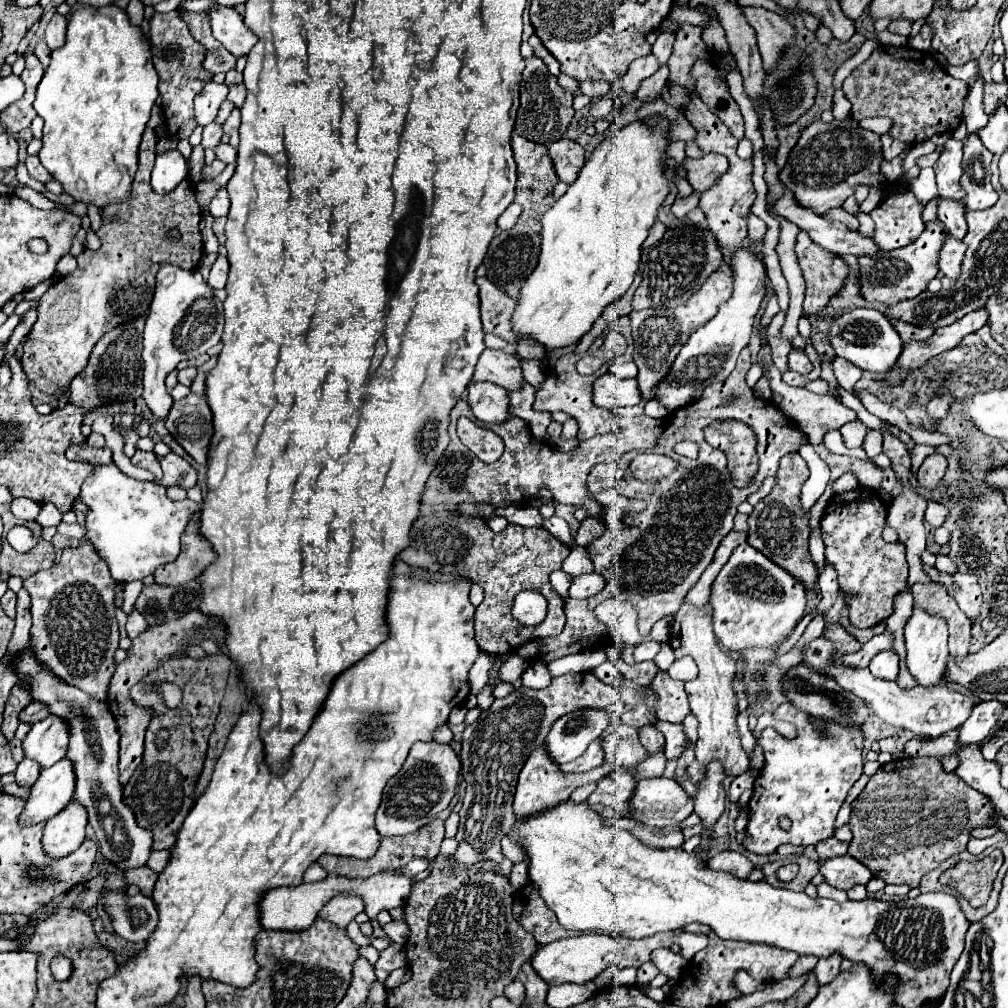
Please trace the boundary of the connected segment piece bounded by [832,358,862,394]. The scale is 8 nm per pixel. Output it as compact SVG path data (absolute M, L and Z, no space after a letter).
M836 358L836 360L832 362L832 368L834 368L834 374L836 374L836 378L838 378L838 384L840 384L842 388L846 388L846 391L854 394L854 385L860 380L862 370L856 368L856 366L852 366L852 364L848 364L848 362L842 360L842 358Z

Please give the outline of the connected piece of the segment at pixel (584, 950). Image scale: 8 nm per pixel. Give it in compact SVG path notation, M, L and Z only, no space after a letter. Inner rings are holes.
M582 934L582 936L564 938L564 940L556 940L552 944L540 946L532 958L532 966L540 974L540 978L550 986L552 984L566 984L566 982L586 984L586 982L592 982L606 966L620 964L620 960L622 960L622 948L612 936L608 936L608 934Z

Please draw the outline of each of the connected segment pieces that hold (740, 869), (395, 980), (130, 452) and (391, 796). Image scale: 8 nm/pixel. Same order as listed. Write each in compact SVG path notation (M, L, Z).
M730 850L720 852L714 858L710 858L710 868L720 870L720 872L728 872L728 874L732 874L736 878L742 878L742 880L746 880L750 876L750 872L754 870L752 862L744 854L730 852Z
M398 968L398 970L390 972L390 976L388 976L388 980L386 980L386 988L390 988L390 990L392 990L392 988L398 988L400 984L408 982L410 976L412 976L412 972L410 972L408 968Z
M119 424L115 427L124 440L124 453L131 458L136 452L136 442L140 439L134 428L124 430Z
M416 742L410 748L402 770L386 784L384 798L376 814L376 830L380 836L404 836L434 820L454 798L458 772L460 760L448 744Z

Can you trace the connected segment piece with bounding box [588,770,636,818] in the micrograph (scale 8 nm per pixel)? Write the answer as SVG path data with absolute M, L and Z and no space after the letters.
M616 770L598 782L598 788L590 794L588 804L604 804L614 808L620 818L632 818L630 796L634 794L634 784L636 780L628 772Z

